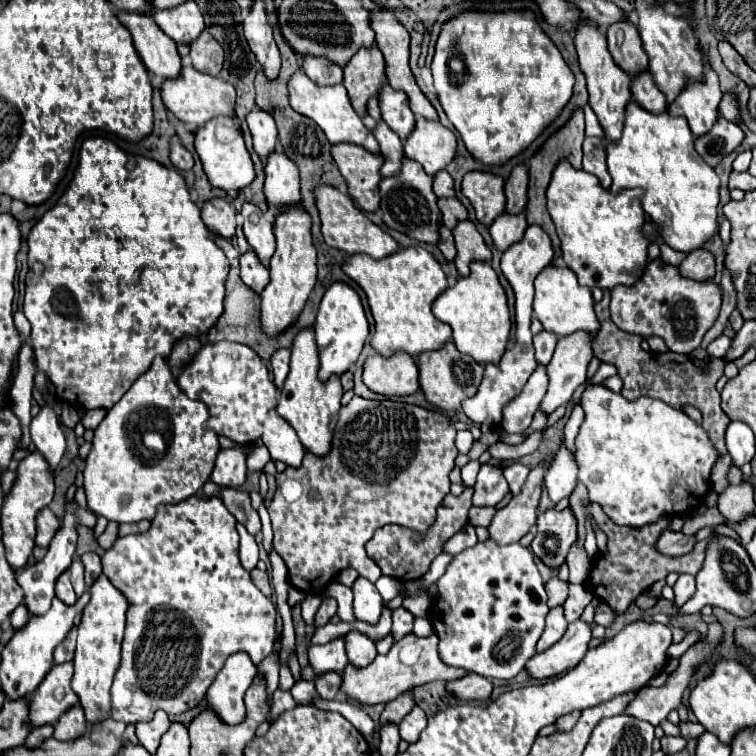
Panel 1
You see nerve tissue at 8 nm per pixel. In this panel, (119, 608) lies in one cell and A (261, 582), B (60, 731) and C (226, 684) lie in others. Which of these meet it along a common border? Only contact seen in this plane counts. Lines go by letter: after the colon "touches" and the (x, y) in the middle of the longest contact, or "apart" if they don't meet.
A: apart
B: touches (84, 713)
C: apart

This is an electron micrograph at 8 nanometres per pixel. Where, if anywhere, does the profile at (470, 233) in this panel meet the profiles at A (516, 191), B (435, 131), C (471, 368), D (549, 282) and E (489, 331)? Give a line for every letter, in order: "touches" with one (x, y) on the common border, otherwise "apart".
A: apart
B: apart
C: apart
D: apart
E: touches (470, 266)

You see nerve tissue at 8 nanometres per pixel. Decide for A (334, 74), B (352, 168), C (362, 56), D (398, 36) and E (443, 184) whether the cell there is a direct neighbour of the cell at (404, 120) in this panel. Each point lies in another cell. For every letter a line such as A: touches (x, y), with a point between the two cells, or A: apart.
A: apart
B: apart
C: touches (380, 89)
D: touches (407, 98)
E: apart

